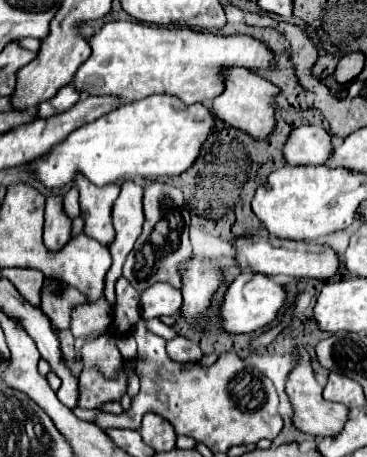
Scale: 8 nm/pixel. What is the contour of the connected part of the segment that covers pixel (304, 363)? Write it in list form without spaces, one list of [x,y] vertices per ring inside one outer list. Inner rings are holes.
[[[298,348],[298,364],[292,368],[292,372],[288,374],[288,382],[286,382],[286,394],[290,396],[290,402],[294,406],[294,424],[316,438],[328,438],[328,436],[336,436],[336,432],[340,432],[340,428],[344,428],[344,424],[348,422],[348,408],[344,408],[342,404],[334,404],[322,398],[322,386],[316,382],[312,366],[310,366],[310,356],[304,348]]]

